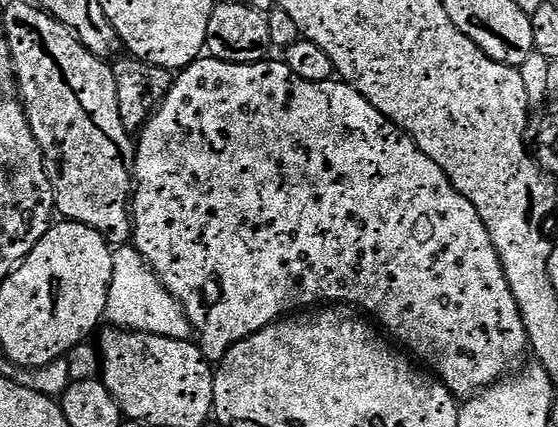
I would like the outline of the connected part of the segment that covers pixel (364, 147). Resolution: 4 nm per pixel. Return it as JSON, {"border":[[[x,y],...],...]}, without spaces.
{"border":[[[211,56],[197,58],[175,75],[168,95],[152,111],[151,118],[144,123],[134,142],[134,193],[130,199],[132,242],[158,280],[162,280],[166,289],[180,302],[204,357],[209,360],[223,358],[235,342],[249,338],[254,331],[293,312],[317,304],[347,304],[365,315],[373,314],[368,316],[375,319],[401,347],[409,346],[425,362],[425,367],[432,366],[428,367],[431,373],[457,399],[467,400],[501,381],[523,356],[524,350],[526,354],[529,349],[528,333],[522,324],[514,292],[510,292],[510,284],[502,272],[490,232],[486,232],[486,224],[482,224],[482,216],[478,216],[478,208],[474,208],[474,204],[450,184],[446,172],[442,172],[442,168],[418,148],[412,137],[382,116],[382,112],[378,112],[378,108],[367,102],[353,86],[343,80],[302,80],[302,76],[290,72],[283,60],[272,61],[223,62]]]}

